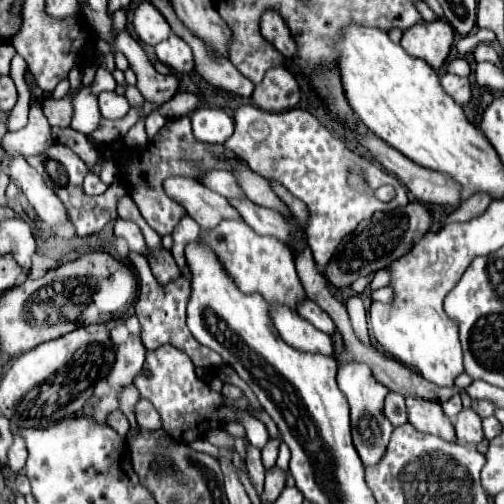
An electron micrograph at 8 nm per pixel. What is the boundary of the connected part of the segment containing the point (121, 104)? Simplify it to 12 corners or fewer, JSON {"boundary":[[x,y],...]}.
{"boundary":[[114,91],[100,93],[100,113],[122,119],[130,111],[126,97]]}

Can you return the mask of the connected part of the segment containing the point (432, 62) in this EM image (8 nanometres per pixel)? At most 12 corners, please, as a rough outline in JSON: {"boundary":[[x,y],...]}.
{"boundary":[[446,21],[404,31],[400,45],[436,71],[454,41]]}

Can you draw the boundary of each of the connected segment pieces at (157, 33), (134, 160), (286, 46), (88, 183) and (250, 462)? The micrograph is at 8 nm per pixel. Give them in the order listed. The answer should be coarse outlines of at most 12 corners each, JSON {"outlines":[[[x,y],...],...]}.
{"outlines":[[[152,1],[140,3],[134,29],[146,45],[158,45],[172,29]],[[190,117],[170,119],[142,151],[98,147],[146,223],[168,235],[186,215],[168,177],[230,171],[236,153],[200,143]],[[274,11],[262,17],[262,35],[292,59],[296,45],[282,17]],[[92,173],[84,179],[84,191],[88,195],[102,195],[108,185]],[[248,447],[246,469],[256,493],[264,489],[260,449]]]}

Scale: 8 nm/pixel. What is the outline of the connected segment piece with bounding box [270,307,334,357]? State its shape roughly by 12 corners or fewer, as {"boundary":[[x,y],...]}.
{"boundary":[[294,309],[270,311],[280,337],[294,349],[334,357],[330,335]]}

